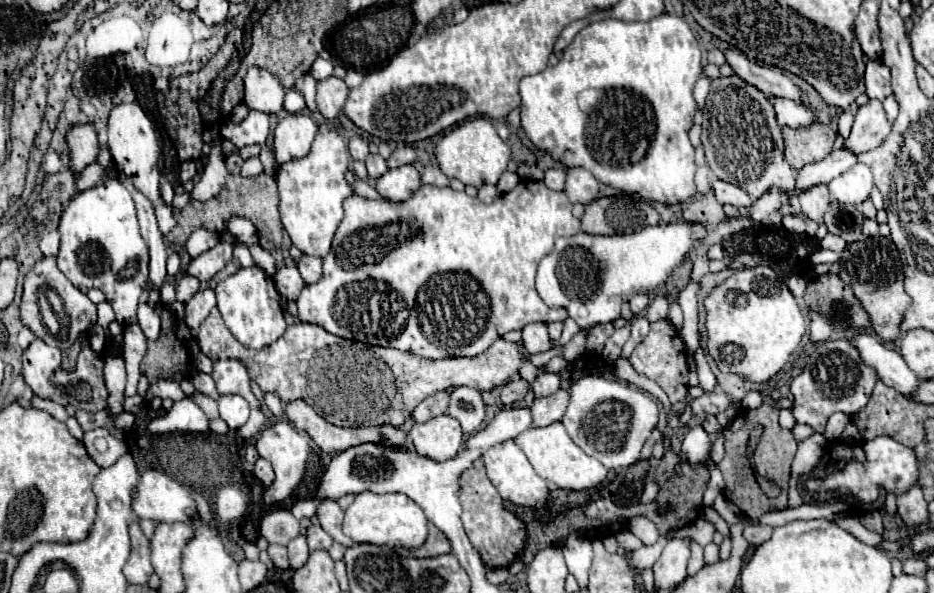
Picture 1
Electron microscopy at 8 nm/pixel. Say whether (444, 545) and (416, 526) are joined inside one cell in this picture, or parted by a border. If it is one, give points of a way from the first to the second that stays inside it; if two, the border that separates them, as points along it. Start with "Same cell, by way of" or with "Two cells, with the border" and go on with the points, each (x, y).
Two cells, with the border (400, 548), (418, 548), (419, 546), (422, 546), (424, 544), (424, 541), (426, 541), (427, 539), (427, 524), (429, 522)

